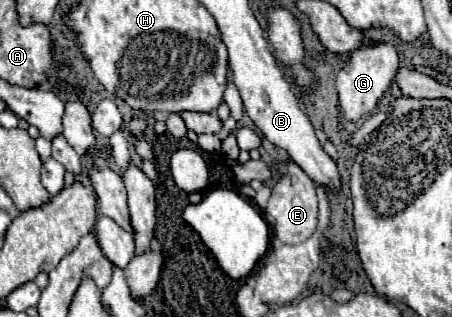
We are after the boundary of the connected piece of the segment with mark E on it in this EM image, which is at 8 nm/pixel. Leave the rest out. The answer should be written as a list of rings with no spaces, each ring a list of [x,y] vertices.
[[[276,163],[278,181],[272,187],[272,197],[266,207],[266,219],[272,225],[272,233],[282,243],[302,243],[306,241],[318,227],[318,197],[312,179],[294,163]]]

